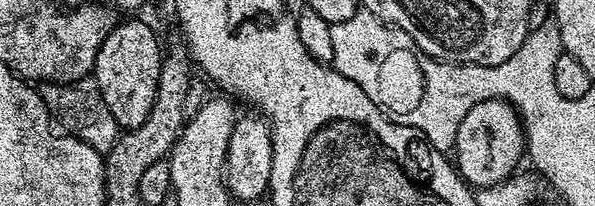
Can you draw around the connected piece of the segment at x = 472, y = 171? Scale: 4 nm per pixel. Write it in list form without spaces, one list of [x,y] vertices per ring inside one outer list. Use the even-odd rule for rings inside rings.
[[[492,98],[475,104],[475,108],[463,116],[455,143],[455,166],[470,187],[496,186],[498,182],[505,181],[520,167],[517,165],[521,158],[523,162],[525,153],[525,132],[521,129],[521,120],[508,102]]]

